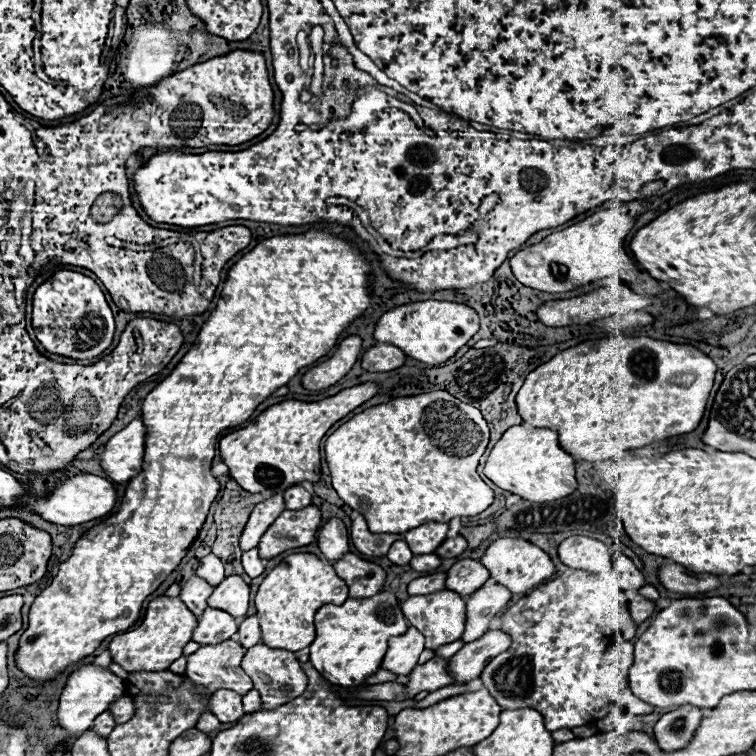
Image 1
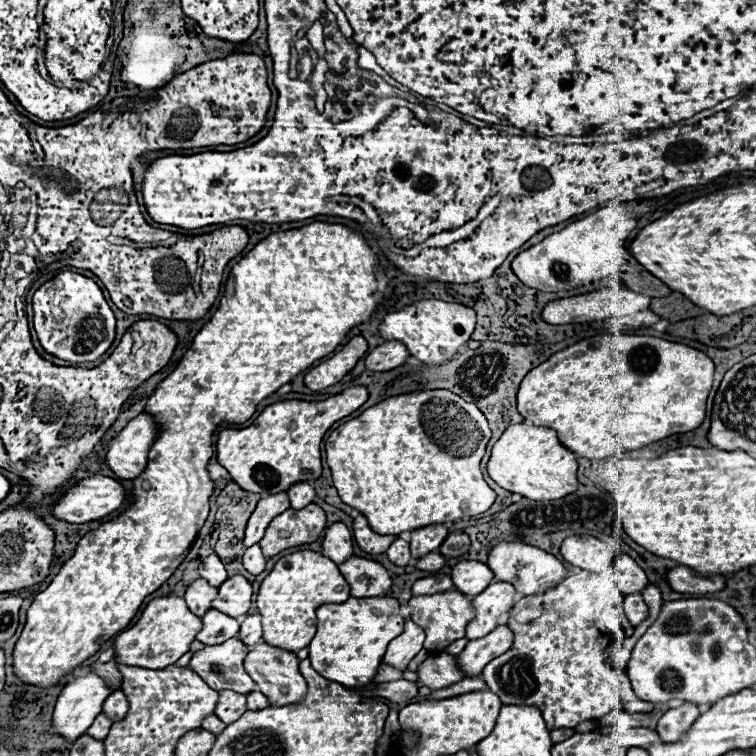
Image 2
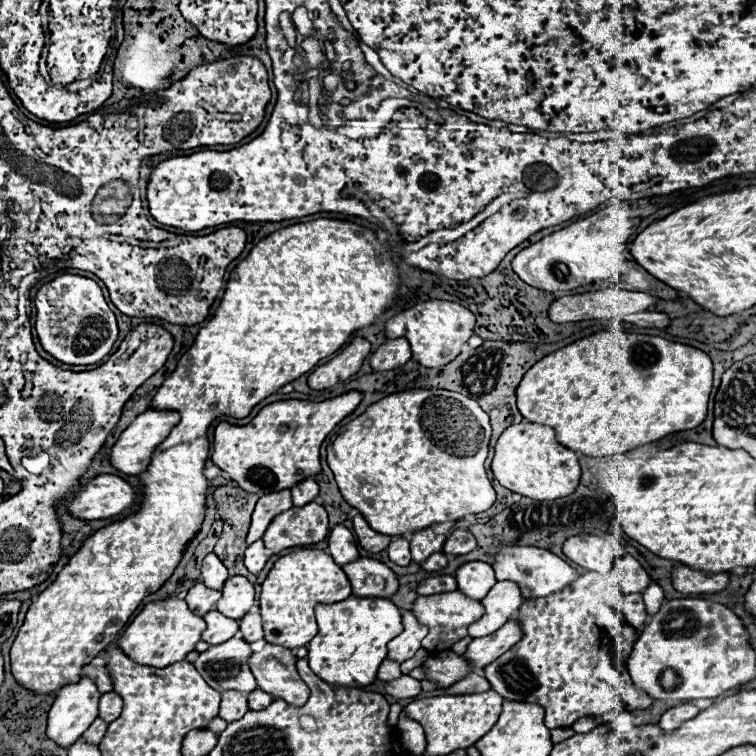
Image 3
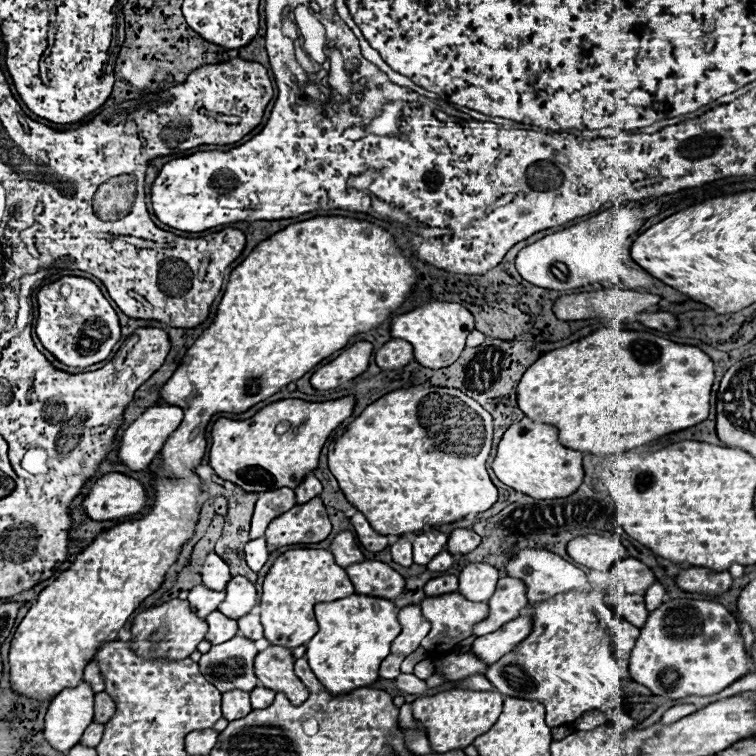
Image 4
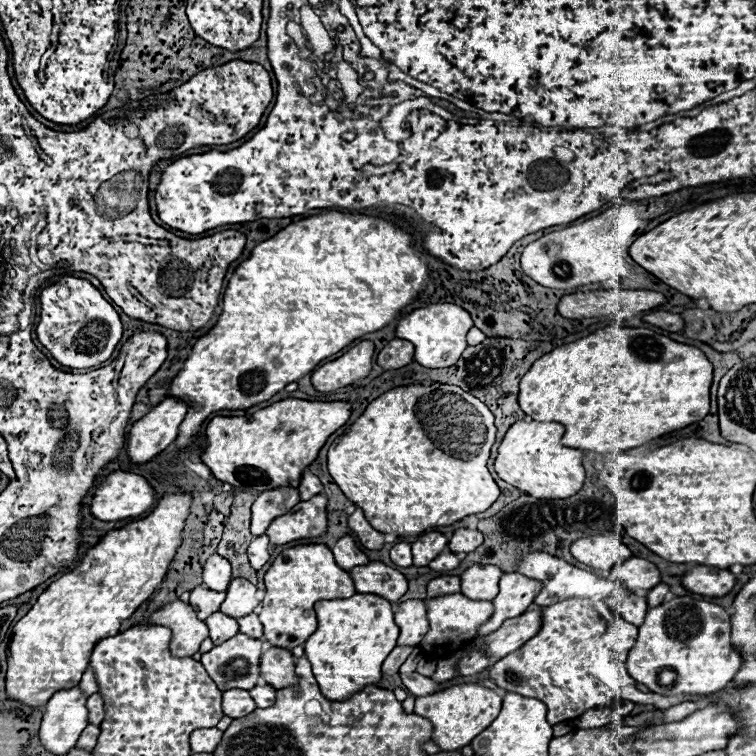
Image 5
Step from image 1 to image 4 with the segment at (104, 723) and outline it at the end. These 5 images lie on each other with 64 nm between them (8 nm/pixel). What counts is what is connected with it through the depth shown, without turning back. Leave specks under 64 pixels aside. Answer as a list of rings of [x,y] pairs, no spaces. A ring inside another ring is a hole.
[[[92,722],[92,724],[84,730],[84,734],[82,734],[82,738],[80,738],[80,744],[82,744],[82,746],[88,746],[88,748],[94,748],[94,746],[100,742],[102,732],[104,732],[104,726]]]

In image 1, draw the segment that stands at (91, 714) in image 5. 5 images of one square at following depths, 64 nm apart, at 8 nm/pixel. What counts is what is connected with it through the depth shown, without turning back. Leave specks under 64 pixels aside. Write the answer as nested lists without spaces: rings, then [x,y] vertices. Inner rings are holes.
[[[120,696],[108,706],[108,712],[114,716],[116,724],[124,724],[126,718],[132,716],[132,710],[134,710],[134,706],[132,706],[132,698],[130,696]]]

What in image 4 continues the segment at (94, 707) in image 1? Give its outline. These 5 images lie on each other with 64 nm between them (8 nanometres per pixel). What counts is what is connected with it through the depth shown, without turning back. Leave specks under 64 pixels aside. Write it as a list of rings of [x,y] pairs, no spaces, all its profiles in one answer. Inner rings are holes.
[[[88,684],[66,688],[54,696],[44,716],[44,740],[58,752],[78,744],[82,732],[94,718],[94,692]]]

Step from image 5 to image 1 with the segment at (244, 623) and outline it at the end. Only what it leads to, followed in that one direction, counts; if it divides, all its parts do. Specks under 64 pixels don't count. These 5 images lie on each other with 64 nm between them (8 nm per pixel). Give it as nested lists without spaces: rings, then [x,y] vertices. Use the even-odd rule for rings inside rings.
[[[250,616],[246,618],[240,626],[238,626],[238,632],[232,636],[232,640],[240,642],[244,648],[250,648],[254,644],[258,644],[262,638],[260,638],[260,624],[258,624],[258,616]]]

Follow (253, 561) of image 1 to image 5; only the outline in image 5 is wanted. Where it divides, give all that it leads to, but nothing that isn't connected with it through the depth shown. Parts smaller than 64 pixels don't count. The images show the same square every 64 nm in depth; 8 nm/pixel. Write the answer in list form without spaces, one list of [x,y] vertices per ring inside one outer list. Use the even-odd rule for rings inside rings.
[[[262,534],[262,536],[258,536],[256,540],[250,542],[250,546],[248,546],[248,558],[250,558],[250,564],[256,570],[260,570],[268,562],[268,558],[270,558],[268,546],[270,546],[270,540],[268,540],[266,534]]]

